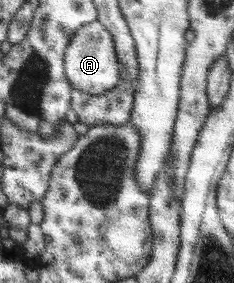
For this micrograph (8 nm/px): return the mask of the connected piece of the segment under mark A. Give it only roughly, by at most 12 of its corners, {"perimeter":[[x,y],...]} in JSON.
{"perimeter":[[83,25],[64,50],[71,87],[100,95],[120,83],[112,34]]}

